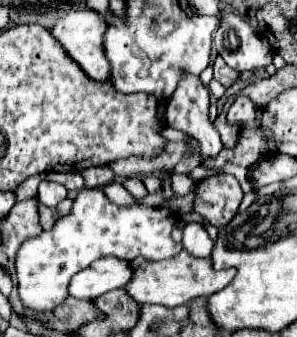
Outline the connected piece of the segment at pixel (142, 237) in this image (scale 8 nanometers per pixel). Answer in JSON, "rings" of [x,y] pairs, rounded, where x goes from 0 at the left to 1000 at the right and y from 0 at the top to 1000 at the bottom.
{"rings":[[[552,531],[552,579],[498,579],[451,614],[370,602],[343,561],[276,561],[222,644],[189,656],[168,685],[88,709],[54,751],[61,869],[81,911],[121,929],[189,917],[229,881],[236,822],[350,757],[391,757],[424,774],[458,763],[539,774],[606,751],[613,721],[593,721],[572,703],[593,638],[572,620],[539,620],[545,596],[566,585],[579,585],[572,531]]]}

